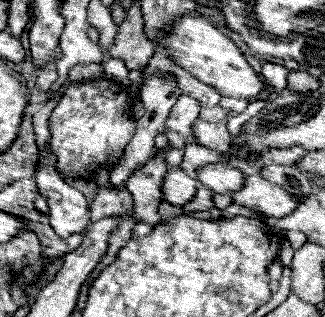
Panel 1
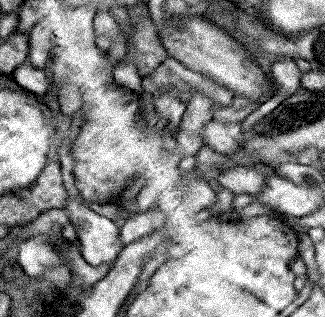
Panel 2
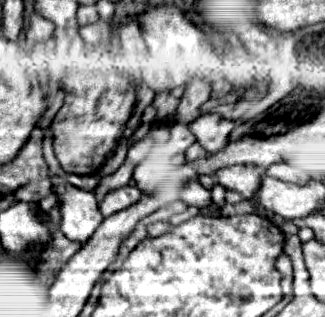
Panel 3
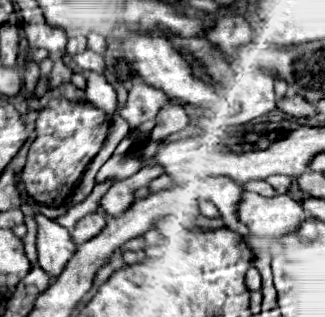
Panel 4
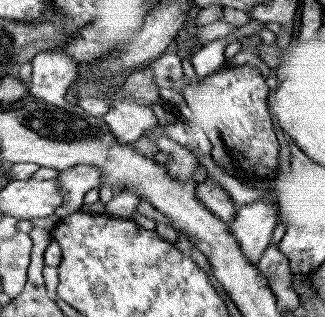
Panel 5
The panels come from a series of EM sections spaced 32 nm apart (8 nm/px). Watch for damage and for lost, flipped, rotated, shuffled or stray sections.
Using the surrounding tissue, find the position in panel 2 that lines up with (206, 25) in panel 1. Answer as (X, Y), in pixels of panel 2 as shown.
(215, 28)

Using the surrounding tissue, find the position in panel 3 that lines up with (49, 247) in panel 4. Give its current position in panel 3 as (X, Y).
(76, 218)

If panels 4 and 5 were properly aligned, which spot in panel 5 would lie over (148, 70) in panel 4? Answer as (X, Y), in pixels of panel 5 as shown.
(160, 43)

